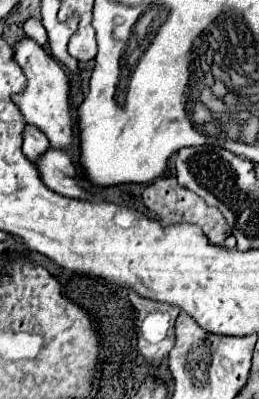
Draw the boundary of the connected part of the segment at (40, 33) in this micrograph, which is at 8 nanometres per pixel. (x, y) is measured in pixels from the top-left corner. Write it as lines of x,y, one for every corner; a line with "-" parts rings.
28,18
24,22
24,34
28,38
34,38
38,44
46,44
46,30
38,18

